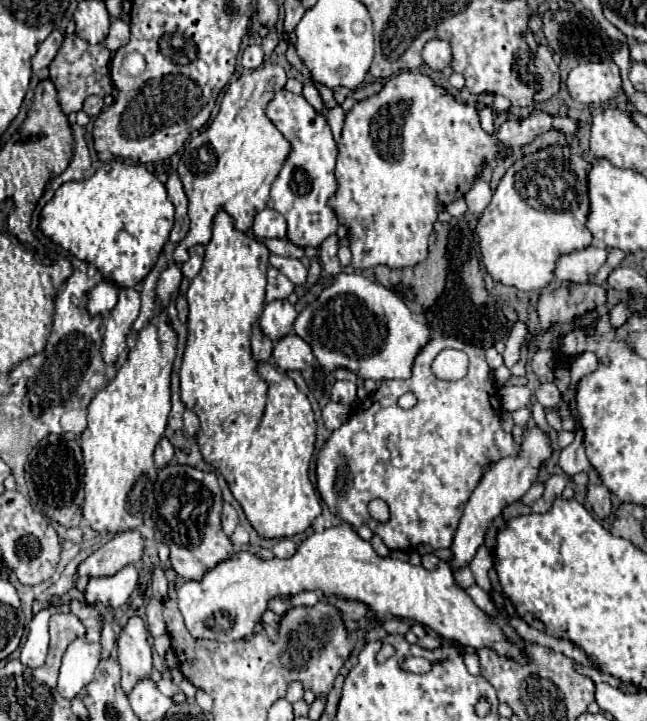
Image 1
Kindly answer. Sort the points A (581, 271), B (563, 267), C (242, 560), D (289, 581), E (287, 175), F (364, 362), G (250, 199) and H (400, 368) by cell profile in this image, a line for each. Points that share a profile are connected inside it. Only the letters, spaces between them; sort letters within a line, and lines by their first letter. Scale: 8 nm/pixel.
A B
C D
E
F H
G

